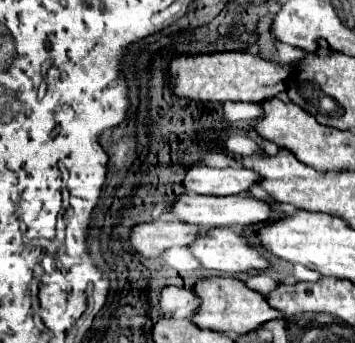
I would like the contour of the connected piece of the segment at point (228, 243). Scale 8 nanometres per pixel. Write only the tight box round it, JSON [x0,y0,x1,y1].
[188,227,268,273]

